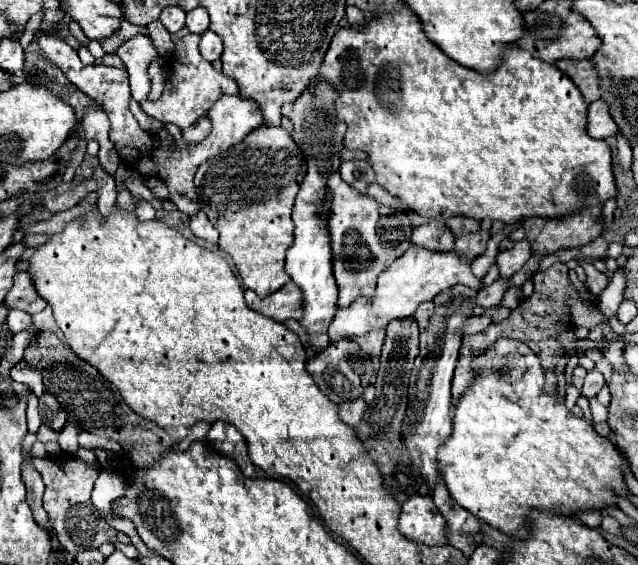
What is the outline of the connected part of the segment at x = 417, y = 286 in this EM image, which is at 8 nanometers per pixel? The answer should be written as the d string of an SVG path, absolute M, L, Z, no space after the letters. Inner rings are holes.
M413 245L403 257L399 257L387 271L383 271L377 277L373 297L357 297L357 303L349 305L347 309L337 309L337 315L329 325L329 339L337 341L343 337L359 337L373 329L383 329L387 327L387 323L395 319L411 317L421 303L431 301L435 295L457 284L478 291L481 289L482 280L473 275L470 265L467 265L467 261L461 259L455 251L431 253Z

